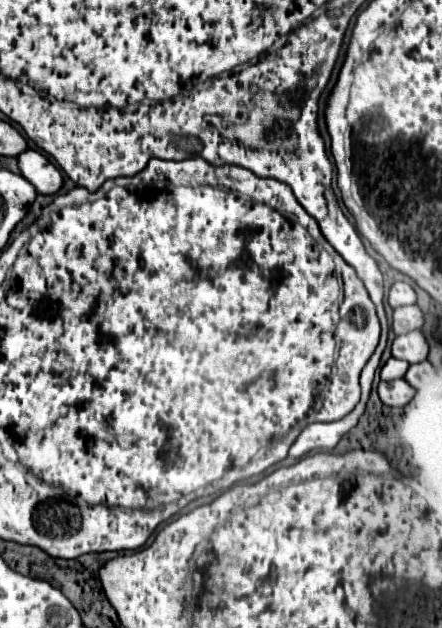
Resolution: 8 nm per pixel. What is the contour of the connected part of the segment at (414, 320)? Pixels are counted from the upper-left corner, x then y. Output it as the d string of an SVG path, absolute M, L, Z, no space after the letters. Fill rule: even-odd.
M404 305L394 309L394 317L392 317L392 329L396 335L420 329L424 323L422 319L422 311L418 305Z

